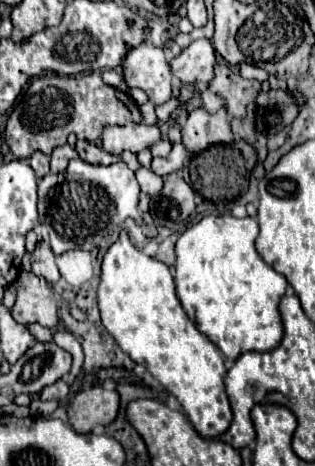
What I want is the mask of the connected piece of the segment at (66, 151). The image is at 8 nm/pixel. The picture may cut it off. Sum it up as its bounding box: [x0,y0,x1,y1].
[51,144,77,172]

